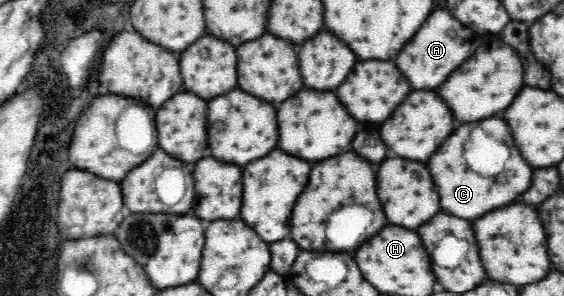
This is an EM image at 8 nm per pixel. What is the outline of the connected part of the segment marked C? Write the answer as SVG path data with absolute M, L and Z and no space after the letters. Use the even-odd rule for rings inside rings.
M495 115L457 127L455 133L451 135L451 139L447 139L447 143L443 143L443 147L439 147L439 151L431 157L429 167L431 167L431 173L435 175L435 183L441 193L441 209L451 215L459 215L463 219L483 217L485 213L515 201L519 195L529 191L531 181L533 181L533 167L523 159L521 151L515 147L515 141L513 141L513 135L511 135L507 121L501 117L495 117ZM475 127L483 127L487 133L497 133L499 141L503 141L511 149L511 157L505 161L505 173L495 175L495 177L483 177L467 167L463 153L465 153L467 141L471 137L471 131Z

